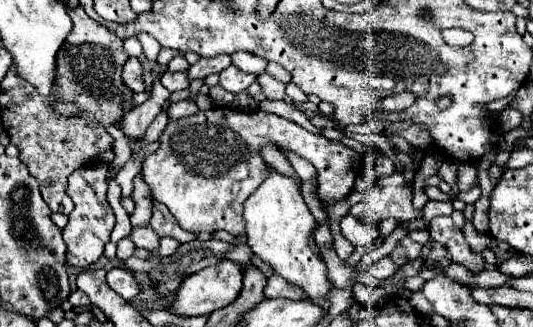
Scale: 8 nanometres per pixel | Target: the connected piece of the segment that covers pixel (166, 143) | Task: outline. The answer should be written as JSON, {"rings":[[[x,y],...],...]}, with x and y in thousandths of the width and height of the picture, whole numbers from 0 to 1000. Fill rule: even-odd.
{"rings":[[[424,324],[371,336],[338,367],[315,367],[300,410],[300,453],[274,483],[266,532],[285,575],[289,612],[311,624],[345,703],[368,716],[428,703],[439,722],[454,722],[454,624],[488,569],[499,532],[499,495],[488,477],[495,440],[533,446],[589,502],[597,526],[597,599],[612,642],[660,593],[672,535],[668,514],[679,514],[679,474],[668,459],[642,434],[615,428],[604,410],[585,410],[518,349],[495,336],[447,343]]]}

